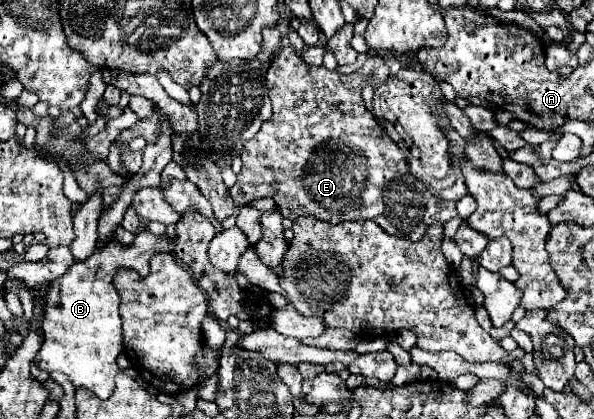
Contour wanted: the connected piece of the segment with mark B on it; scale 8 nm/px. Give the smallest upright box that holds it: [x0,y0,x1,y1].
[37,232,177,400]

